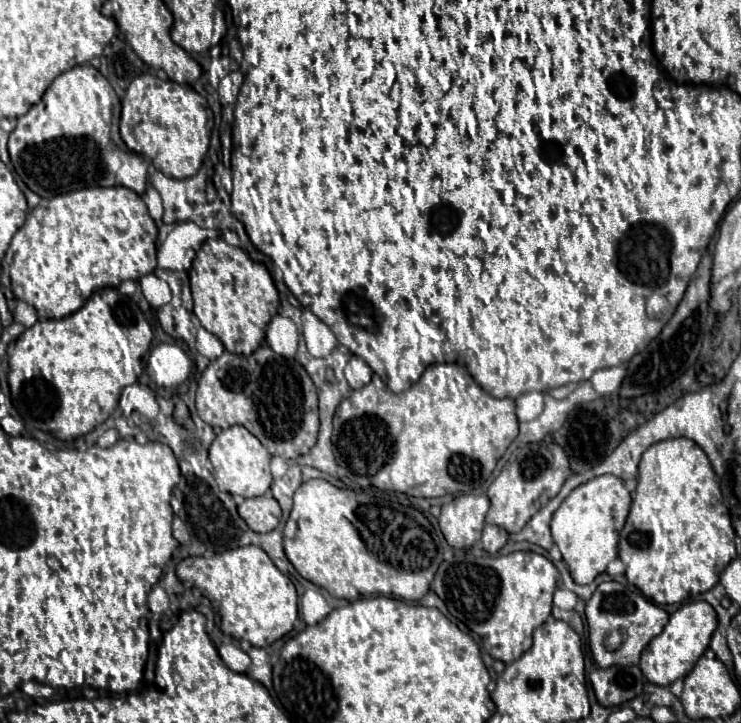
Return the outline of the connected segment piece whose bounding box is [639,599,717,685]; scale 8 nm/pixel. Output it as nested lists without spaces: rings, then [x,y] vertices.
[[[687,601],[683,603],[671,617],[661,635],[657,635],[641,653],[639,667],[649,683],[653,685],[669,685],[681,677],[685,677],[697,659],[709,647],[711,635],[717,627],[717,613],[707,601]]]

